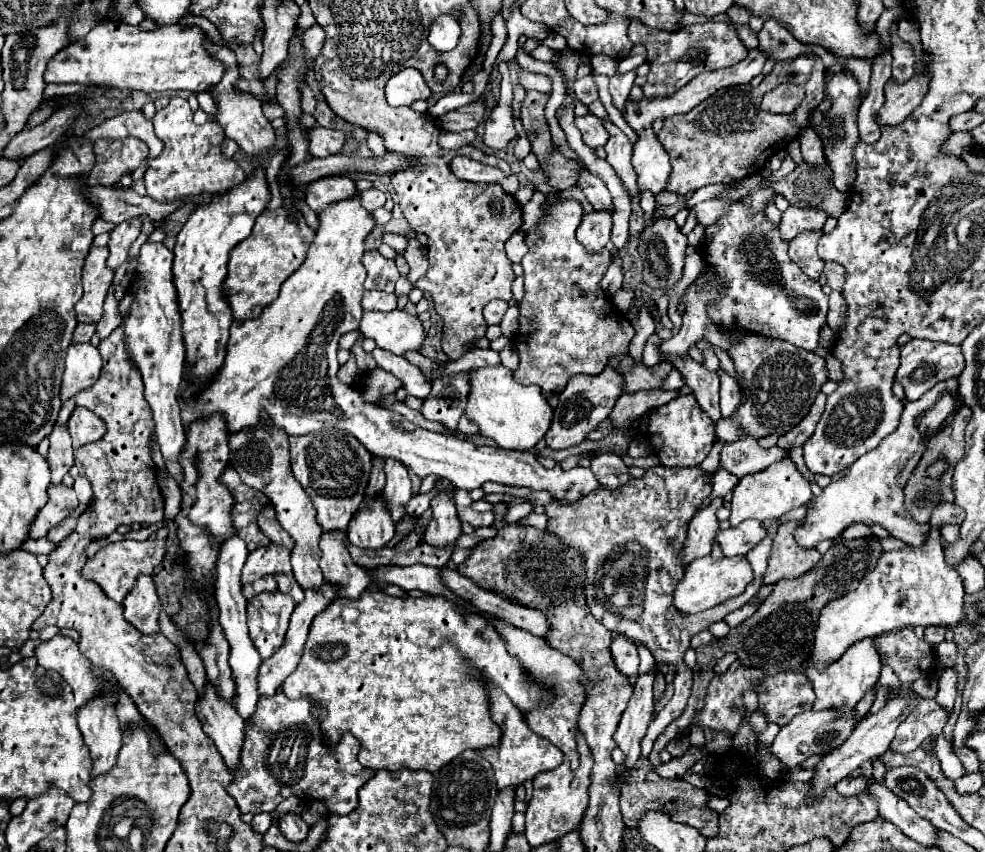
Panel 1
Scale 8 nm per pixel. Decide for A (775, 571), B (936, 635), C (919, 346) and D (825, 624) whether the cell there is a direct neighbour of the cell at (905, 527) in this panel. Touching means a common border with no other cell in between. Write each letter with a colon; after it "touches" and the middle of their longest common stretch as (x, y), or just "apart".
A: touches (797, 541)
B: apart
C: touches (931, 388)
D: touches (923, 543)

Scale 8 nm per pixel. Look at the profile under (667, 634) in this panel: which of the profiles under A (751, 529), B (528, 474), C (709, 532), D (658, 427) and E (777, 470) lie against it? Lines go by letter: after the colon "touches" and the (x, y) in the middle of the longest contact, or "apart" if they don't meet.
A: touches (761, 540)
B: touches (585, 495)
C: touches (686, 538)
D: touches (679, 466)
E: touches (770, 519)

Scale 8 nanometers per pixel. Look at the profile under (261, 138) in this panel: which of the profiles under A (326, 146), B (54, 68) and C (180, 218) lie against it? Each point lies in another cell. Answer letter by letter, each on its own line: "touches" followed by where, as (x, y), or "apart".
A: apart
B: touches (215, 60)
C: touches (219, 126)

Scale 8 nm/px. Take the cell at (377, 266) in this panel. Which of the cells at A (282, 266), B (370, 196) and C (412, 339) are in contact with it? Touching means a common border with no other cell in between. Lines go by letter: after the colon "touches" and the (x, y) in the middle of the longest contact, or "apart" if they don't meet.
A: apart
B: apart
C: apart

